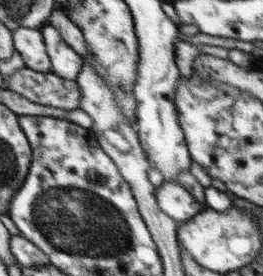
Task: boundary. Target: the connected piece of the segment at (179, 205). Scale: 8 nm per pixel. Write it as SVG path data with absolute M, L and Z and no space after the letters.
M164 181L157 187L158 205L177 222L193 219L205 205L177 181Z

